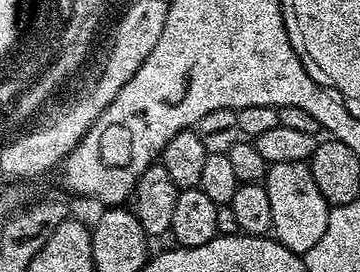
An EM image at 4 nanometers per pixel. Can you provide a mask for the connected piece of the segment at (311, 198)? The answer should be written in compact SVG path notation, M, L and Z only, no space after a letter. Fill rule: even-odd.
M308 162L274 163L266 170L263 182L271 201L272 238L295 254L304 256L305 251L316 245L319 237L323 237L331 210L331 204L325 200L323 193L319 193L319 185L315 185Z

